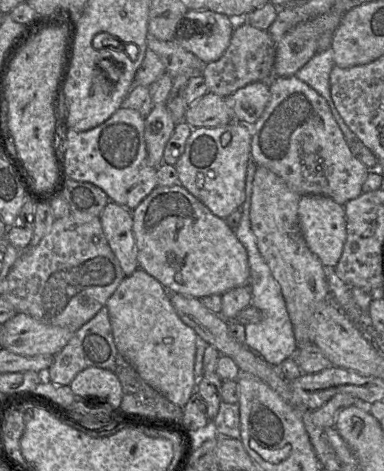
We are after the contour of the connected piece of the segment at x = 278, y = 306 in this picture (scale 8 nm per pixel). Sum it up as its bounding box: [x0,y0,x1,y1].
[234,159,297,366]

